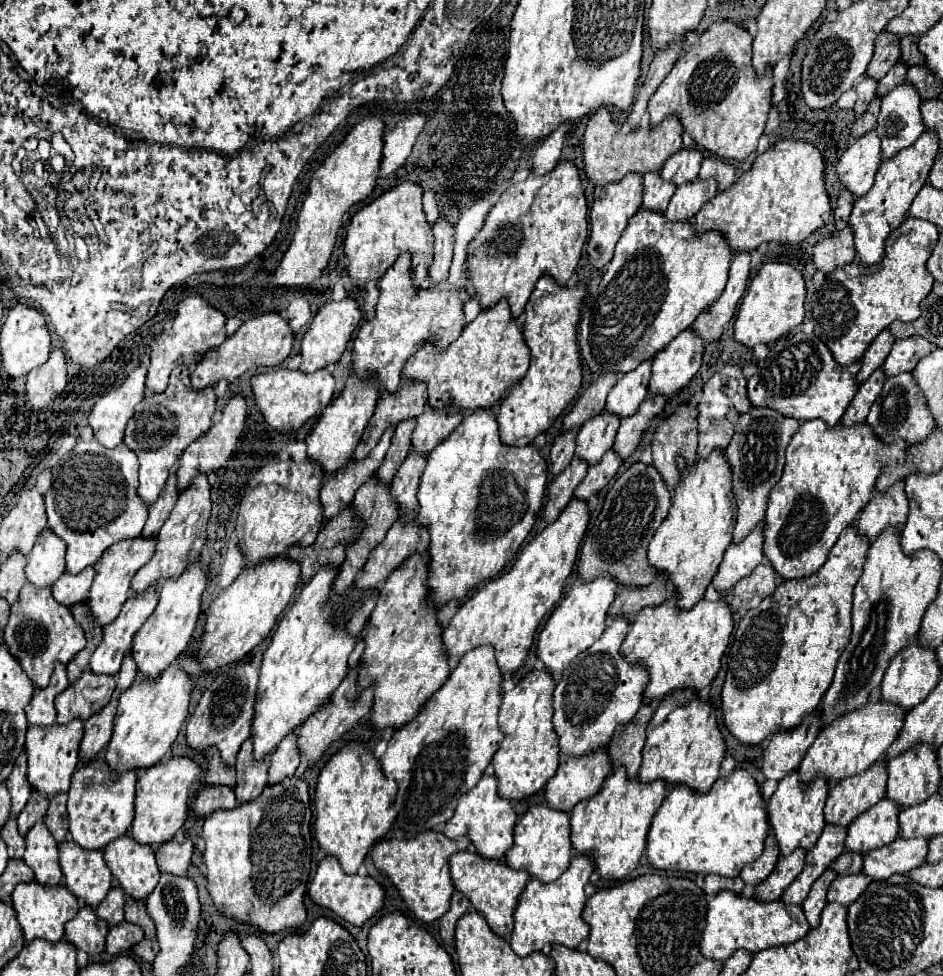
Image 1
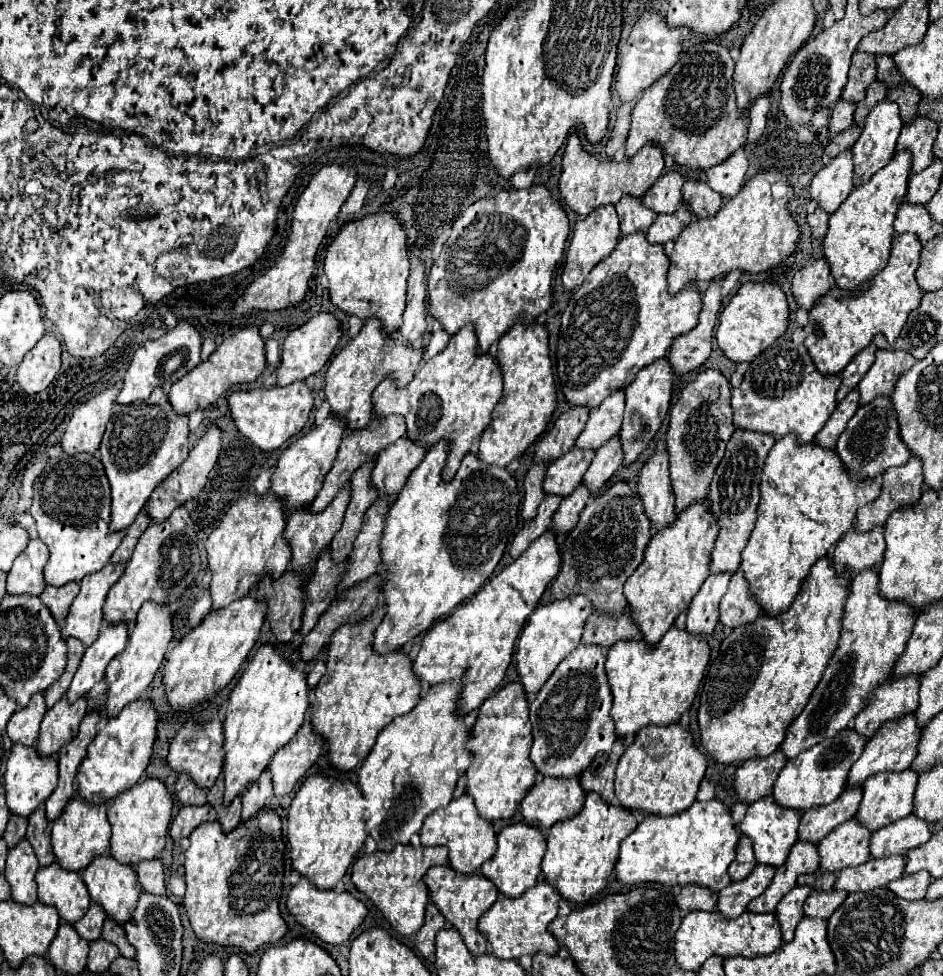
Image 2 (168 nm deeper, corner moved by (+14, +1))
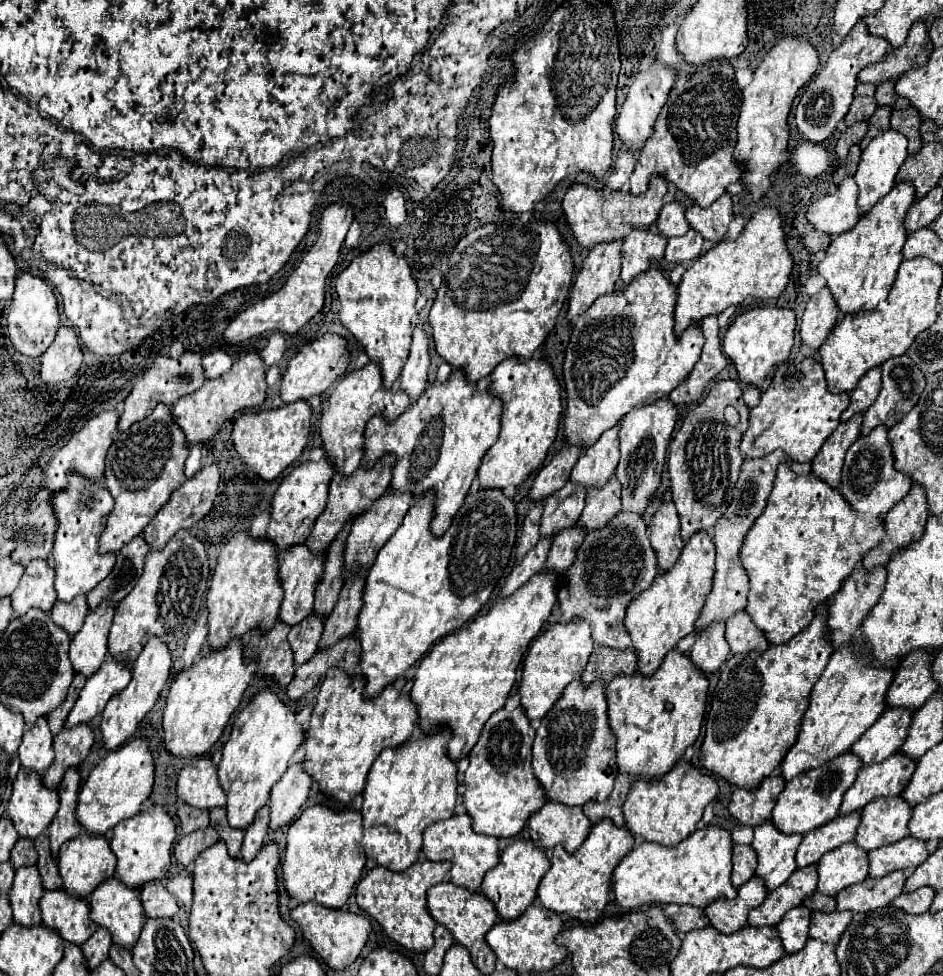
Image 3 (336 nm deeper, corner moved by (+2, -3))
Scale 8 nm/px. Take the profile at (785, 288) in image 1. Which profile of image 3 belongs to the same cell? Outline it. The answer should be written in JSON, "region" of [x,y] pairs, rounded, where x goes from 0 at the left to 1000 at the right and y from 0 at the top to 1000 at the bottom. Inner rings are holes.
{"region":[[[802,315],[780,325],[768,343],[766,358],[776,368],[783,388],[810,401],[817,394],[819,382],[825,378],[825,374],[829,374],[838,366],[838,358],[842,353],[842,337],[844,323],[840,317]]]}

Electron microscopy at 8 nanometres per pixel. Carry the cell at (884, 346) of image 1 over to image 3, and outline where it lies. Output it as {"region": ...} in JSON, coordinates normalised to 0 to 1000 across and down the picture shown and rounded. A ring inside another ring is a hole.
{"region":[[[927,376],[910,390],[910,397],[901,403],[903,413],[893,423],[893,431],[899,431],[908,423],[916,423],[929,411],[931,403],[933,403],[933,376]]]}

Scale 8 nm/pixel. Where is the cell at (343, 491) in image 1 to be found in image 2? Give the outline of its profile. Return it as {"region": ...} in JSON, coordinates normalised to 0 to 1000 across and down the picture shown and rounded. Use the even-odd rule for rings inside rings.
{"region":[[[371,495],[365,497],[365,501],[361,501],[361,505],[354,509],[354,513],[352,513],[352,517],[348,517],[348,522],[344,522],[339,526],[331,526],[329,524],[329,517],[327,517],[327,519],[312,522],[308,526],[305,538],[303,538],[303,544],[301,544],[301,550],[305,552],[305,556],[310,560],[310,575],[308,575],[308,581],[310,583],[322,583],[322,581],[327,581],[331,575],[335,575],[339,571],[339,565],[350,558],[354,546],[363,538],[365,524],[369,519],[369,509],[371,509]]]}

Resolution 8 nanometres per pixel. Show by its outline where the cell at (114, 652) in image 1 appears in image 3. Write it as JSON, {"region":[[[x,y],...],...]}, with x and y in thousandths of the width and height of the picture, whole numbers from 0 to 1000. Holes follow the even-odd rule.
{"region":[[[115,673],[110,681],[104,685],[104,690],[91,696],[91,702],[87,704],[83,718],[74,728],[68,745],[100,741],[102,735],[110,728],[117,714],[125,712],[136,700],[138,700],[138,685],[129,683],[125,677]]]}

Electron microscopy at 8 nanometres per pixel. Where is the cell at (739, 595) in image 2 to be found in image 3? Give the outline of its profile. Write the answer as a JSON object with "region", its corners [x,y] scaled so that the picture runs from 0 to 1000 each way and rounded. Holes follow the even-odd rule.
{"region":[[[785,626],[770,638],[770,657],[776,671],[795,667],[810,669],[810,665],[814,665],[812,653],[808,651],[806,644],[802,644],[791,626]]]}

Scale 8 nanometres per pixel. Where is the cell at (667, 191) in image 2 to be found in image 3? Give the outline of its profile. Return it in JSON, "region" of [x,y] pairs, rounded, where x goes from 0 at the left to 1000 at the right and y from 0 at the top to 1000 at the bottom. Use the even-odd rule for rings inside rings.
{"region":[[[717,206],[704,210],[702,216],[700,216],[700,220],[698,220],[696,233],[698,233],[698,239],[702,243],[706,243],[706,245],[725,241],[732,235],[730,226],[725,222],[725,212],[721,208],[717,208]]]}

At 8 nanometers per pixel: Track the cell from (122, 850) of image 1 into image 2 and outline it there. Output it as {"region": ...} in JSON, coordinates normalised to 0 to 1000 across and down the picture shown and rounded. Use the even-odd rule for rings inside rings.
{"region":[[[106,876],[106,878],[100,878],[98,884],[93,886],[93,890],[87,892],[87,899],[89,899],[89,905],[93,909],[98,923],[106,925],[115,940],[119,940],[123,946],[131,948],[138,942],[138,938],[142,935],[146,917],[151,913],[148,903],[144,899],[144,890],[140,886],[125,886],[125,882],[119,876]]]}

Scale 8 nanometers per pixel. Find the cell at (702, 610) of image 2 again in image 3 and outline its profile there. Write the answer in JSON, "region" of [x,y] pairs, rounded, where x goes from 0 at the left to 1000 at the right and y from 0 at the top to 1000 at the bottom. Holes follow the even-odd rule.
{"region":[[[757,638],[744,649],[738,649],[738,659],[734,663],[734,679],[749,692],[761,690],[772,677],[772,659],[768,655],[768,638]]]}

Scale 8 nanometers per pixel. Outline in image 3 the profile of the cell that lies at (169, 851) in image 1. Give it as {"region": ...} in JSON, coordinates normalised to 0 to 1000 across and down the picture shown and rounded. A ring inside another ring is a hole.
{"region":[[[170,903],[153,907],[148,913],[148,923],[155,940],[187,940],[189,925],[185,917],[180,917]]]}

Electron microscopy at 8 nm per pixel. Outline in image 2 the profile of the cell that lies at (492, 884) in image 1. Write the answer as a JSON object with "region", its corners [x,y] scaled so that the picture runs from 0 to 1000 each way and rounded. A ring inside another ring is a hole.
{"region":[[[467,886],[467,888],[454,890],[454,894],[450,897],[450,905],[456,911],[456,919],[464,927],[467,935],[475,942],[477,948],[481,948],[490,956],[494,970],[503,978],[515,976],[517,974],[517,964],[515,964],[515,960],[507,952],[507,942],[528,921],[526,907],[520,901],[515,901],[513,897],[509,897],[509,894],[498,894],[498,897],[484,894],[477,886]]]}

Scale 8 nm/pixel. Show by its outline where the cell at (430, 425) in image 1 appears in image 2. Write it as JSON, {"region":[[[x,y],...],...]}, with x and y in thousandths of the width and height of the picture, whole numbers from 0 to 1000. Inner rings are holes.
{"region":[[[424,448],[420,456],[411,456],[394,483],[394,495],[401,499],[403,509],[416,513],[428,499],[435,483],[450,470],[452,462],[454,460],[445,460],[445,456],[437,456],[433,448]]]}

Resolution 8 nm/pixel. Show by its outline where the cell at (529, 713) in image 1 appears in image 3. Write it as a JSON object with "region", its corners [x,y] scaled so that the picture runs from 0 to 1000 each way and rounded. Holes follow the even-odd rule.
{"region":[[[554,724],[545,728],[530,726],[513,743],[507,761],[498,769],[498,786],[492,790],[494,810],[490,813],[490,825],[505,853],[545,858],[556,849],[560,837],[579,823],[579,813],[562,784],[564,759],[566,747]]]}

